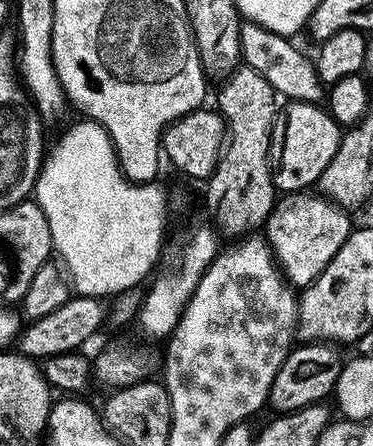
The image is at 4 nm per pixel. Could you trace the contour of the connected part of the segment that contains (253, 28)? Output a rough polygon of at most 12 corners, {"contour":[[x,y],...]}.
{"contour":[[241,28],[242,61],[292,103],[326,97],[288,37]]}

